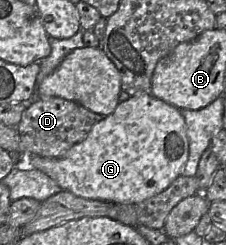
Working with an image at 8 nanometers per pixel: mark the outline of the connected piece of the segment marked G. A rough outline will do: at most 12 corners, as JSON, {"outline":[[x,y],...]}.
{"outline":[[131,96],[35,170],[78,197],[136,203],[182,175],[180,109]]}

